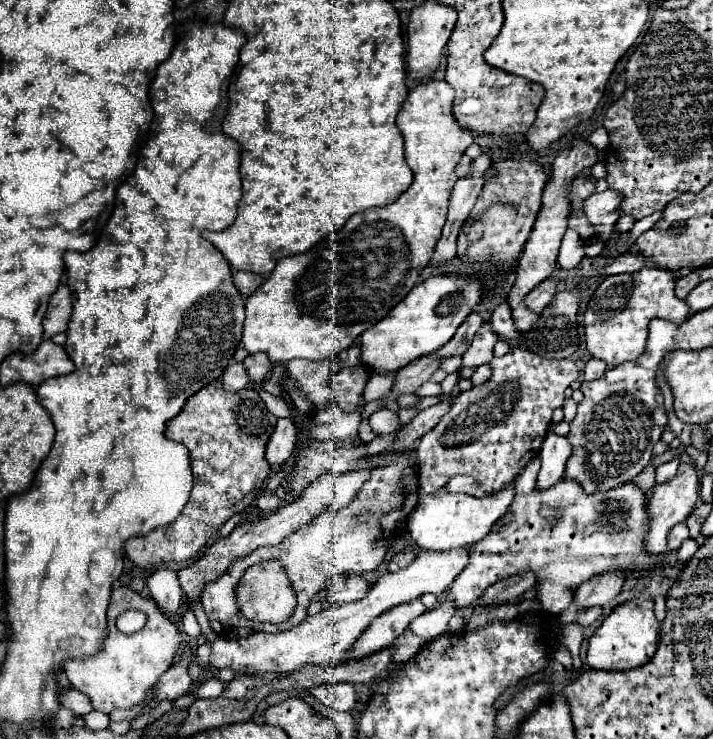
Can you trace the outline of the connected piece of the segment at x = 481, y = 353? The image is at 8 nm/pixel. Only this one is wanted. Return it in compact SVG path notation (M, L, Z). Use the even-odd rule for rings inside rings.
M480 329L474 335L472 345L468 347L468 351L462 355L462 367L478 367L484 363L492 361L492 349L498 341L498 335L490 329Z

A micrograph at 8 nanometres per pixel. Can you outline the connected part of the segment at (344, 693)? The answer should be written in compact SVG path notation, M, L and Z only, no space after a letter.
M322 683L312 687L310 693L334 711L350 711L356 703L356 691L352 683Z

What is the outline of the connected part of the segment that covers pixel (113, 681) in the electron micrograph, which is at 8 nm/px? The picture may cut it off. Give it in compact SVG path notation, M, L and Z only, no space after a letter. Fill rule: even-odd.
M116 587L112 591L108 607L108 623L110 623L108 639L100 655L70 659L64 663L64 671L72 687L86 693L92 699L94 709L104 713L110 713L116 707L128 709L140 703L144 699L146 689L150 689L158 681L158 677L172 665L172 659L182 641L178 627L164 617L164 613L152 603L152 599L144 599L128 587ZM128 609L138 609L148 615L148 625L132 635L120 633L116 629L116 617Z

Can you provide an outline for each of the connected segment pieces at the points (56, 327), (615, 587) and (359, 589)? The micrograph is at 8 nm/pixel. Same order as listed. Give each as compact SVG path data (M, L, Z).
M60 283L58 289L50 295L48 311L46 311L44 321L42 321L46 339L50 339L56 333L66 331L68 319L70 319L70 311L72 311L72 293L64 283Z
M612 571L612 575L600 575L582 583L574 593L574 603L580 607L594 607L594 605L608 605L622 589L624 575L620 571Z
M340 575L328 583L326 602L329 606L340 606L357 601L366 595L368 589L369 584L360 575Z

